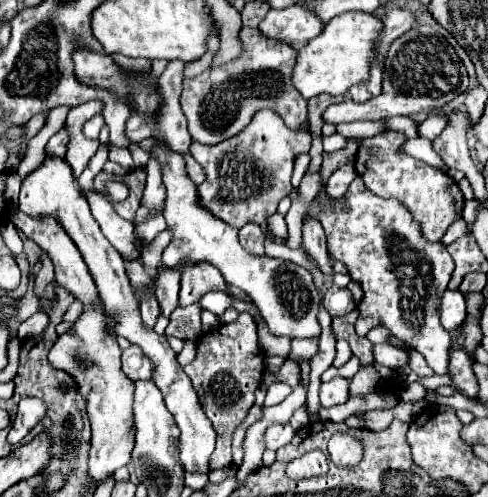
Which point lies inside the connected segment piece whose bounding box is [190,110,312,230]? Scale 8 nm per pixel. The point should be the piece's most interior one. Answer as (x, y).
(246, 176)

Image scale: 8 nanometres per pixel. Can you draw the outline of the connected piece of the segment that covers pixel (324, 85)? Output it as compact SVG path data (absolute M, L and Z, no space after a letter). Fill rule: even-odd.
M346 12L332 18L320 36L316 36L304 48L298 50L298 58L292 74L294 86L308 100L322 92L332 96L342 96L348 92L350 86L366 82L374 58L378 56L376 50L380 44L382 28L384 28L382 20L366 12Z

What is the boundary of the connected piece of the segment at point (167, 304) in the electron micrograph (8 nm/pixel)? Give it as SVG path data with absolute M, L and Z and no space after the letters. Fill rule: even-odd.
M164 270L156 278L156 300L160 300L160 314L170 316L178 306L178 292L180 292L180 272Z

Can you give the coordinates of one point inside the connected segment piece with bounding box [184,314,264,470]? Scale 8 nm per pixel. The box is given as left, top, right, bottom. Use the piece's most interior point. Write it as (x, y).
(228, 367)

